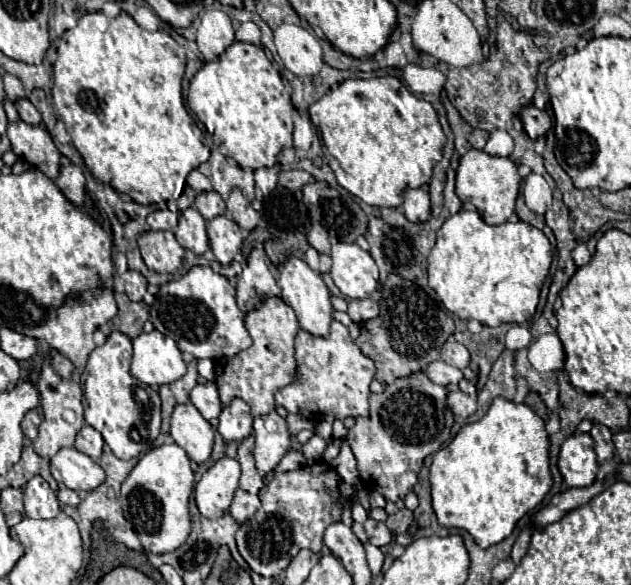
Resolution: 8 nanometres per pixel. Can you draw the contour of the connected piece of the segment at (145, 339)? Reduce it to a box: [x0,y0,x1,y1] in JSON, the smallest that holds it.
[131,331,187,387]

